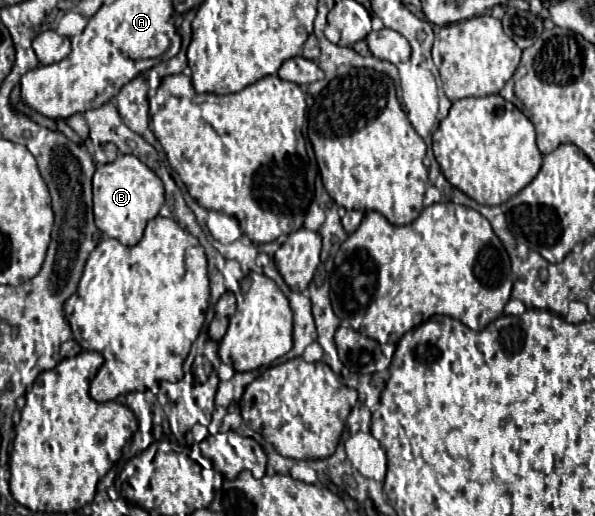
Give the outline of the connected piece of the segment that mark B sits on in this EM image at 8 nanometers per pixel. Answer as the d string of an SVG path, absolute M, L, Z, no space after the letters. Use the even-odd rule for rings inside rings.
M120 154L114 162L98 166L94 172L94 218L96 226L110 238L120 240L126 246L134 246L148 224L156 218L164 204L162 180L136 156Z

